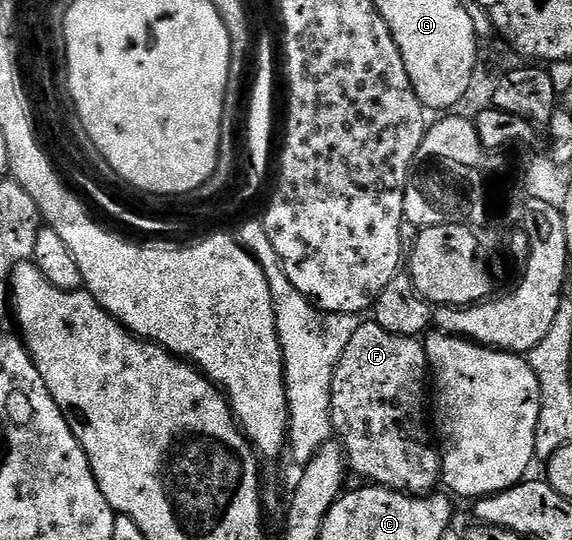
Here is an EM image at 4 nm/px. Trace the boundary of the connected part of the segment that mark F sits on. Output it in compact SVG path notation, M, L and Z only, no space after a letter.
M362 322L358 326L358 330L354 330L354 338L350 338L350 342L346 342L346 350L342 350L342 358L334 370L334 382L332 383L332 431L340 447L344 450L347 467L351 469L351 471L353 468L353 470L364 479L361 481L367 482L372 486L393 488L396 492L407 492L409 496L423 496L431 493L433 489L435 489L432 487L434 487L435 484L439 485L441 483L440 458L442 452L434 443L434 436L430 431L429 409L428 412L424 409L424 399L426 399L427 396L429 399L430 369L428 367L428 359L424 353L423 343L415 336L390 334L386 330L382 330L382 326L378 326L374 322Z

